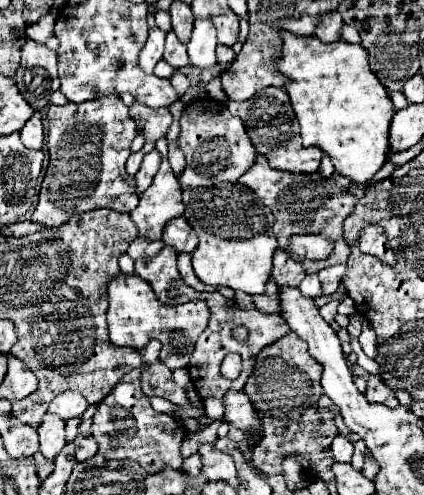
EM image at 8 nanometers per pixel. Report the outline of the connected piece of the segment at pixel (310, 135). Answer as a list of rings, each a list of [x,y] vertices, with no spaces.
[[[283,33],[283,51],[279,59],[279,71],[291,79],[285,87],[291,97],[293,111],[301,125],[301,137],[305,147],[319,147],[331,159],[343,177],[351,179],[357,185],[363,185],[373,179],[373,175],[383,167],[389,157],[389,123],[395,115],[393,103],[389,99],[387,89],[369,69],[369,53],[361,45],[351,45],[345,41],[337,43],[321,43],[317,37],[297,37],[291,33]]]

